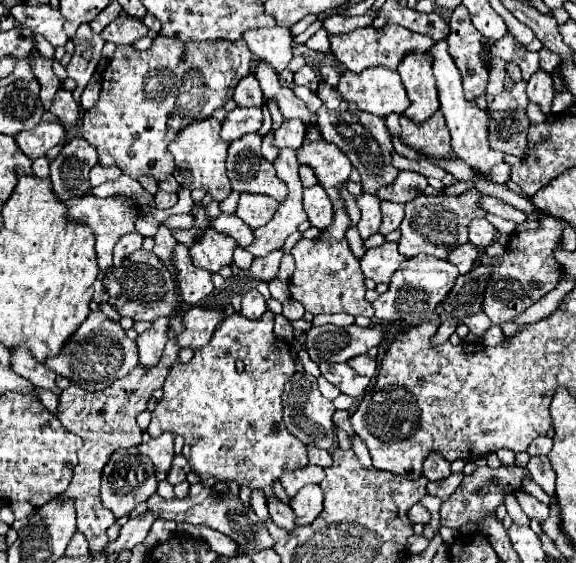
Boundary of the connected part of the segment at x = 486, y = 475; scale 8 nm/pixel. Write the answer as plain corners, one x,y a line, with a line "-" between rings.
489,466
477,468
471,476
465,476
463,482
459,484
459,488
449,496
449,500
443,502
441,510
439,510
439,526
449,526
449,528
461,528
467,522
479,522
479,516
483,516
483,512
495,512
499,504
503,504
505,492
513,492
515,486
521,486
523,476
529,474
525,468
497,468
491,470

